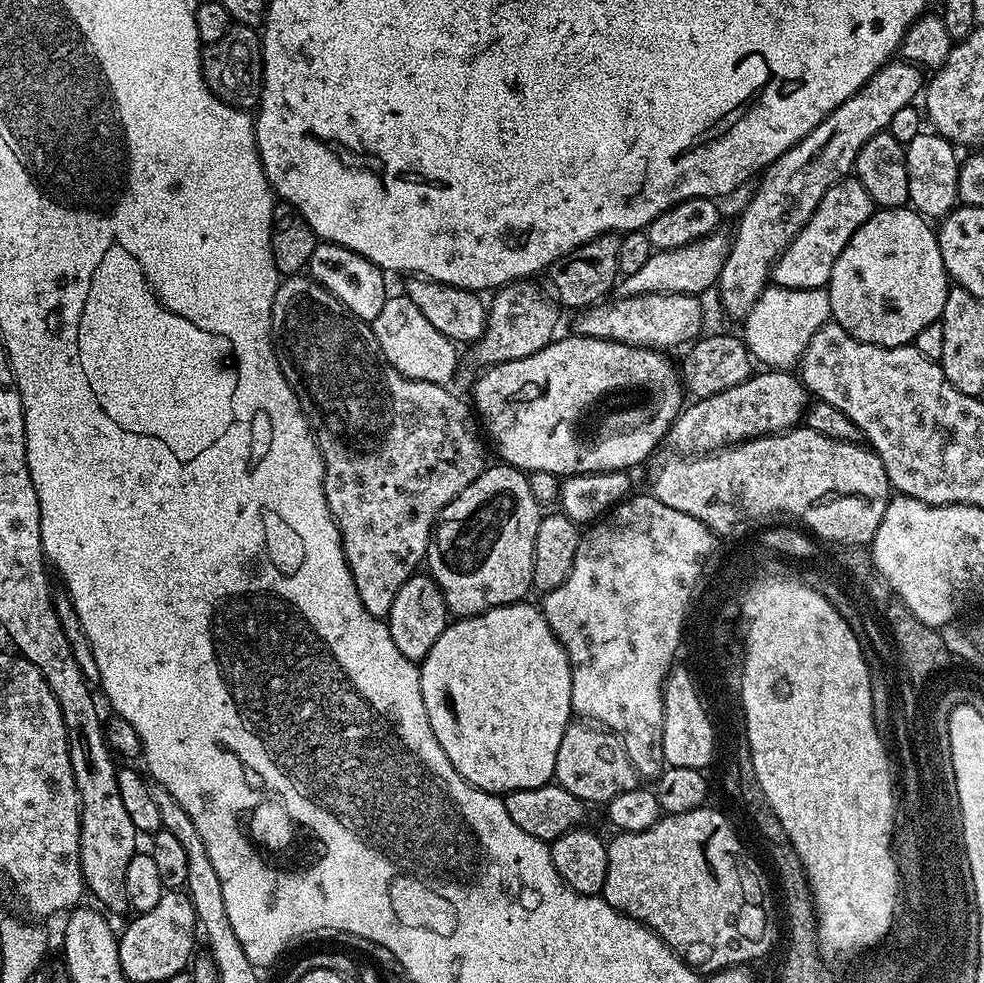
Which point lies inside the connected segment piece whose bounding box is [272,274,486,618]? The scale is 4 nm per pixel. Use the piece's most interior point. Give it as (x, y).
(396, 450)

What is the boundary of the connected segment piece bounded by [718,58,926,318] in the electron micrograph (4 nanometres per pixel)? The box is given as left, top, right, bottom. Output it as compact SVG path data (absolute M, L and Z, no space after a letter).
M903 58L889 60L853 96L846 98L846 102L842 102L838 110L834 110L817 128L810 130L806 138L802 138L793 148L786 150L786 154L782 154L766 169L762 176L764 181L757 186L752 201L745 206L744 213L736 224L736 232L731 233L730 254L726 258L726 266L722 266L722 274L718 281L720 304L730 315L737 318L747 316L754 302L758 302L762 290L769 287L772 265L784 253L786 246L790 246L790 242L800 233L802 226L806 226L818 202L822 202L826 190L853 175L858 150L862 150L862 146L866 146L866 142L870 142L874 134L885 131L890 126L890 118L894 118L894 113L909 107L915 101L912 99L915 96L917 99L921 95L925 84L925 73L916 65L909 64Z

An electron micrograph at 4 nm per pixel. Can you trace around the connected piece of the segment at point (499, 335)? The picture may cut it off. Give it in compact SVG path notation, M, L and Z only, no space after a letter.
M513 282L504 285L488 304L488 321L482 338L471 345L470 352L480 366L491 366L502 362L514 362L526 358L551 344L556 332L558 308L547 295L543 296L532 282Z

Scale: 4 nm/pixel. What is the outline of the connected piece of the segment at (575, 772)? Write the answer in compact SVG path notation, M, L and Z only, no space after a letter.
M572 722L562 734L556 759L555 783L562 785L585 805L607 805L618 794L638 787L638 773L617 736L588 722Z

